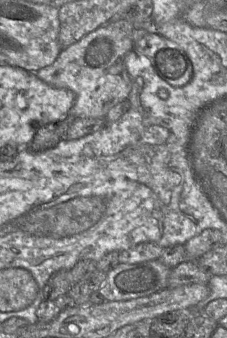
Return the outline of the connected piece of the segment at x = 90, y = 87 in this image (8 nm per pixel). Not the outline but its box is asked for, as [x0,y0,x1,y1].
[35,20,134,118]

